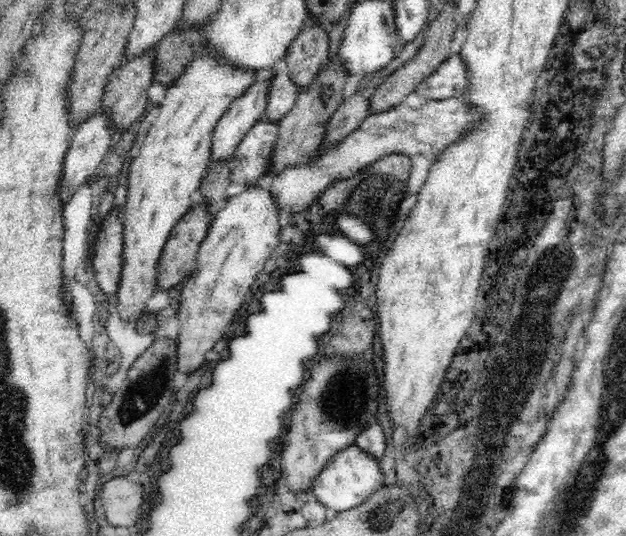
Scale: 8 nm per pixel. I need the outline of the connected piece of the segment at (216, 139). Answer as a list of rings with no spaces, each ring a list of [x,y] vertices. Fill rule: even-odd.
[[[273,68],[260,69],[256,82],[248,86],[242,95],[230,103],[230,108],[226,110],[214,129],[210,163],[230,158],[252,125],[264,119],[263,114],[268,104],[270,86],[272,86],[274,76],[276,73]]]

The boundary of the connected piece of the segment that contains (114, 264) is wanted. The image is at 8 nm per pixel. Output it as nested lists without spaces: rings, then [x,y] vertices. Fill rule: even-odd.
[[[107,214],[104,224],[97,234],[96,253],[93,267],[95,280],[100,290],[108,297],[114,298],[118,290],[119,272],[122,270],[123,222],[120,224],[114,214]]]

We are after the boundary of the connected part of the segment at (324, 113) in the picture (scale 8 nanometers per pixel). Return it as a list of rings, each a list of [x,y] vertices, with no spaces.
[[[330,64],[304,87],[293,106],[293,109],[282,118],[278,125],[276,150],[269,162],[269,172],[274,176],[282,172],[286,166],[302,162],[304,158],[314,154],[318,145],[324,140],[326,127],[333,112],[342,104],[342,90],[346,86],[349,71],[340,64]]]

